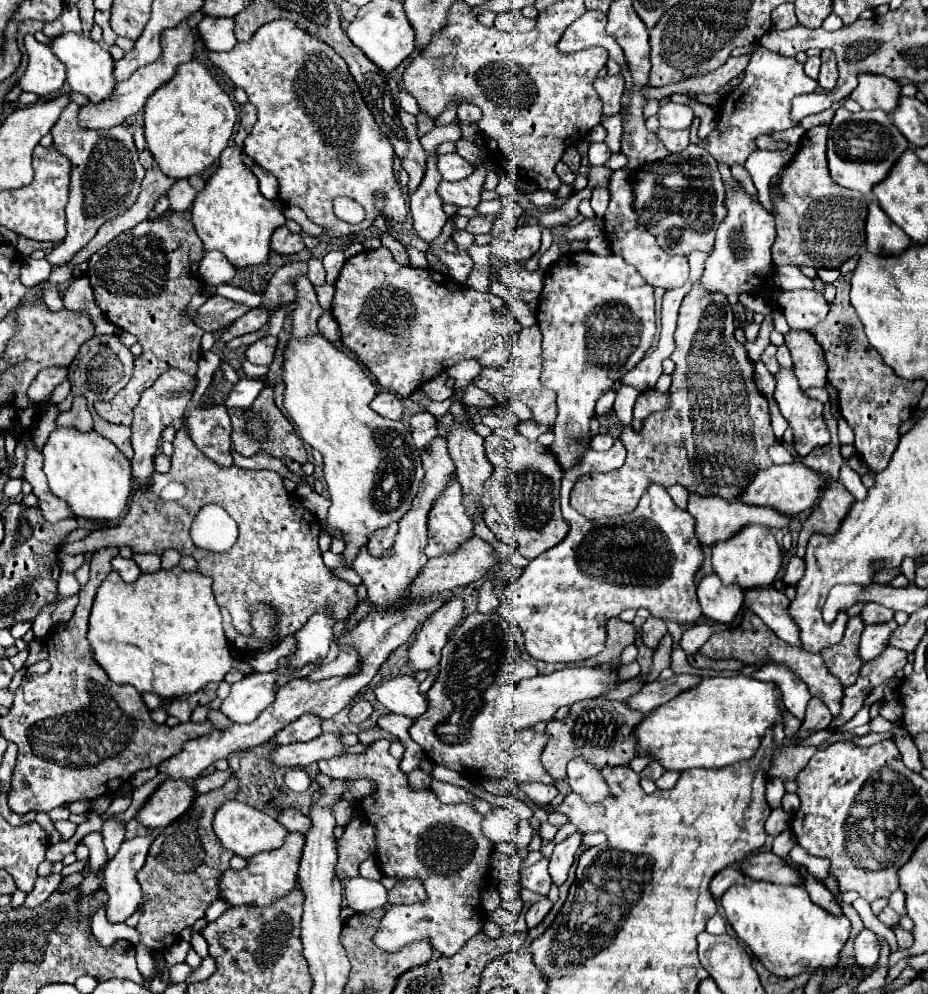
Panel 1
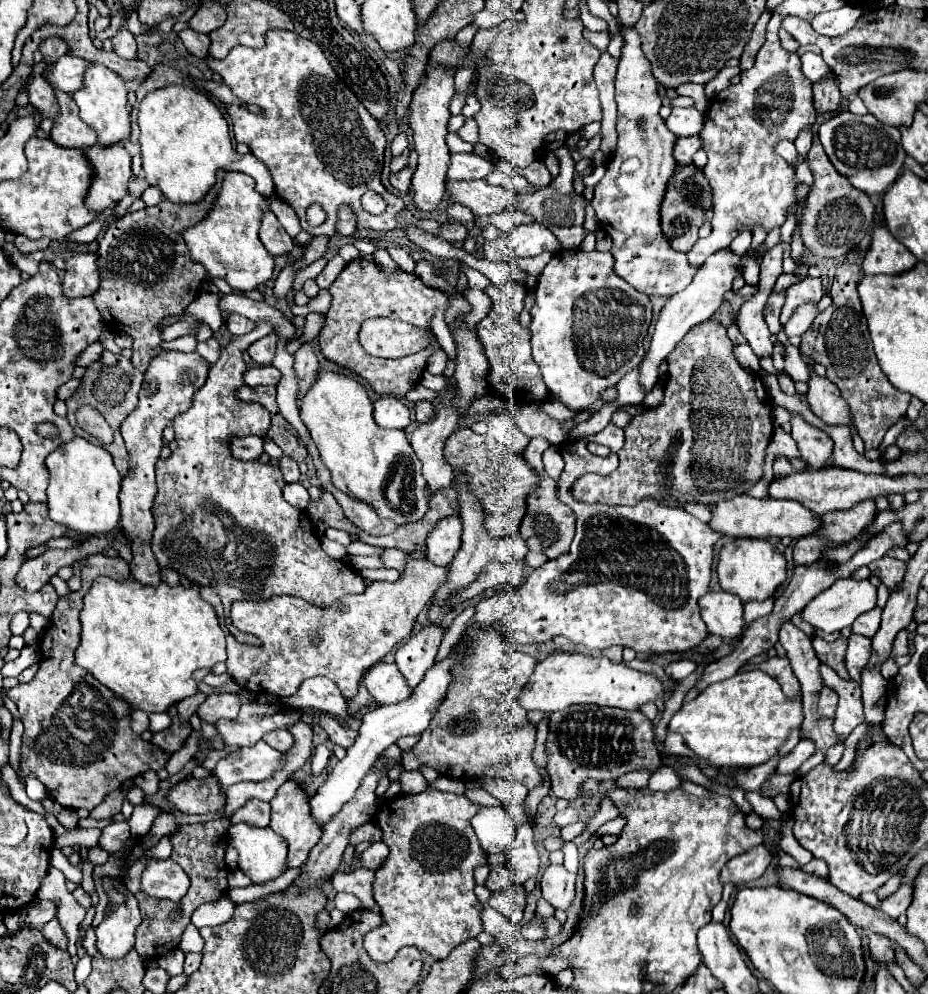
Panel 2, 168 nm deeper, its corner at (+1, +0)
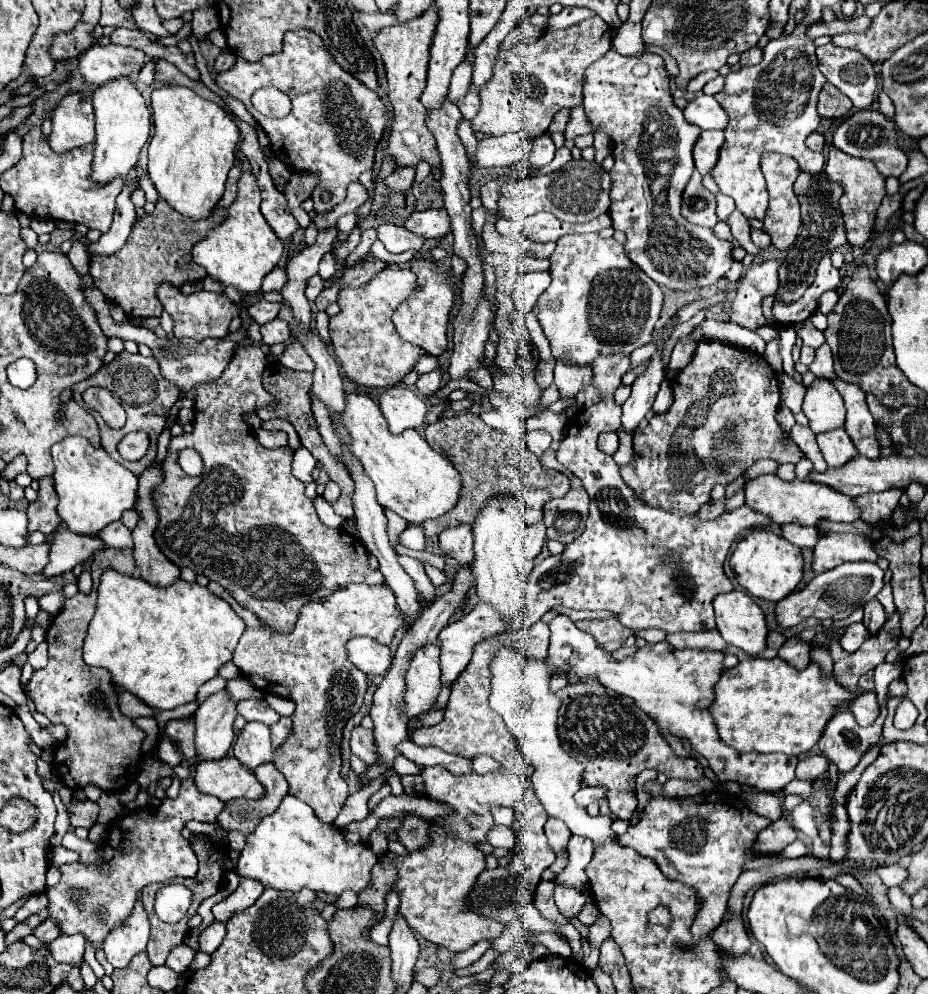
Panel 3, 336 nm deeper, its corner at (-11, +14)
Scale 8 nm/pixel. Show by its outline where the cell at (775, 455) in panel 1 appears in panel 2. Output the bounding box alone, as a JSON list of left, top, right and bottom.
[773,456,793,476]

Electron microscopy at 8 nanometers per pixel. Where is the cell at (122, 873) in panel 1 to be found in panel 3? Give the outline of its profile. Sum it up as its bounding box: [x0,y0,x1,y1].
[103,904,149,968]

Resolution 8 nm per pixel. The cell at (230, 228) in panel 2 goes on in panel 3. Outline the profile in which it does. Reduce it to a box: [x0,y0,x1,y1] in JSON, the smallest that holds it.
[193,188,283,294]

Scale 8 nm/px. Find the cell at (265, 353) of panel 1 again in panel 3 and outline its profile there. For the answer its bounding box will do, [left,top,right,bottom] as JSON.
[261,318,291,346]

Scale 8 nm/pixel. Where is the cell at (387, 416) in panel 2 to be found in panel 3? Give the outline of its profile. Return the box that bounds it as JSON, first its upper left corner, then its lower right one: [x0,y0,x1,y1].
[379,386,425,434]

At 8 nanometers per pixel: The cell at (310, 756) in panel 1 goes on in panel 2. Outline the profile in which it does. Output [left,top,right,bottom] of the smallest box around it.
[213,740,285,788]

